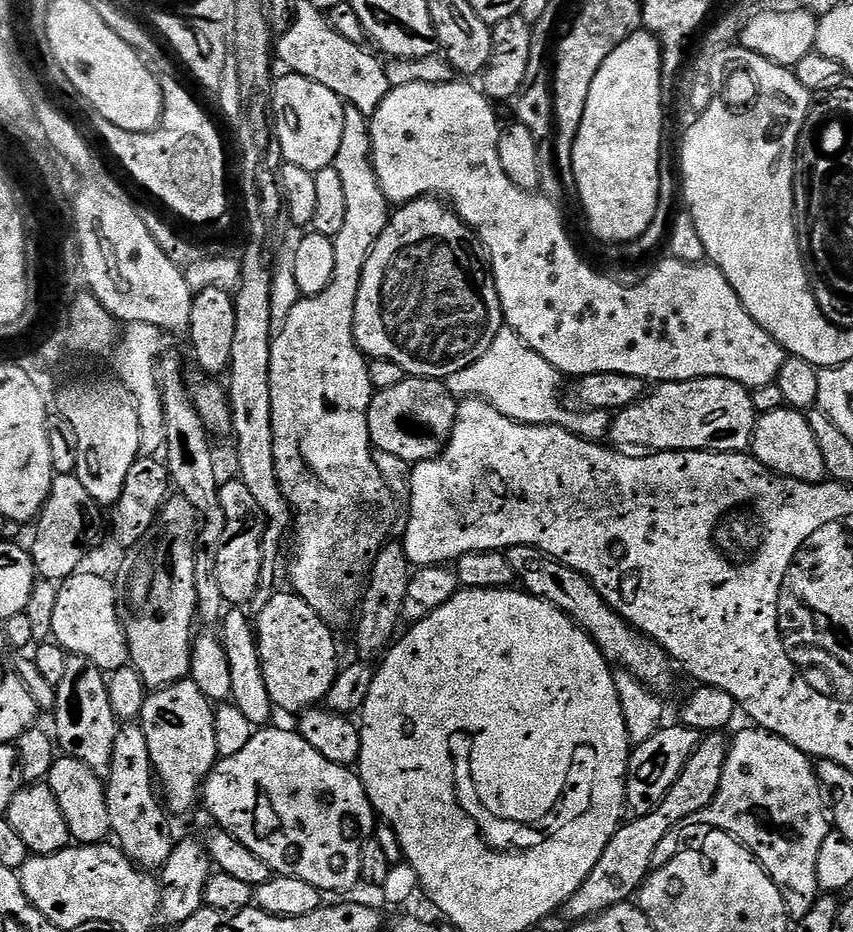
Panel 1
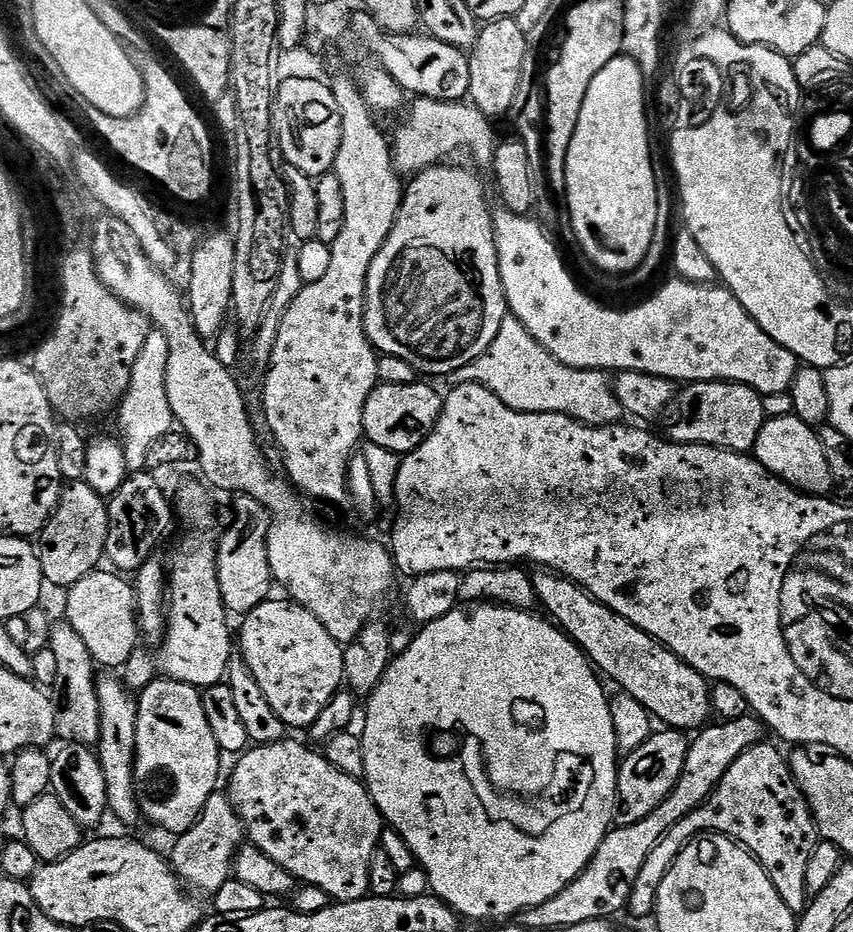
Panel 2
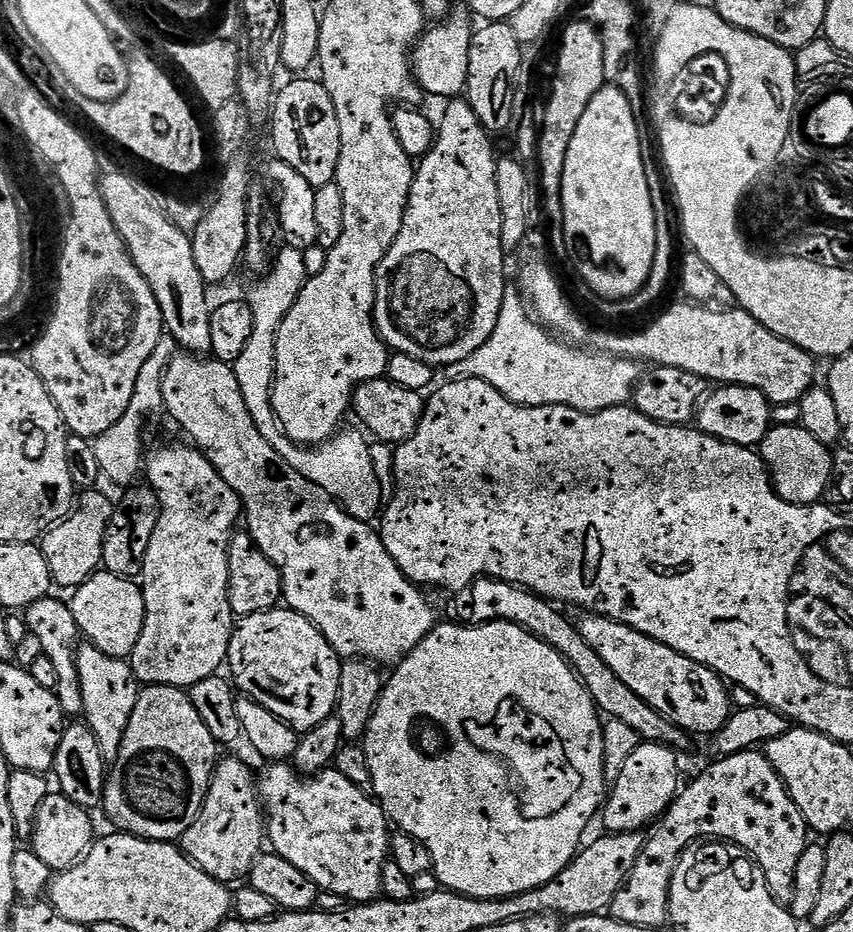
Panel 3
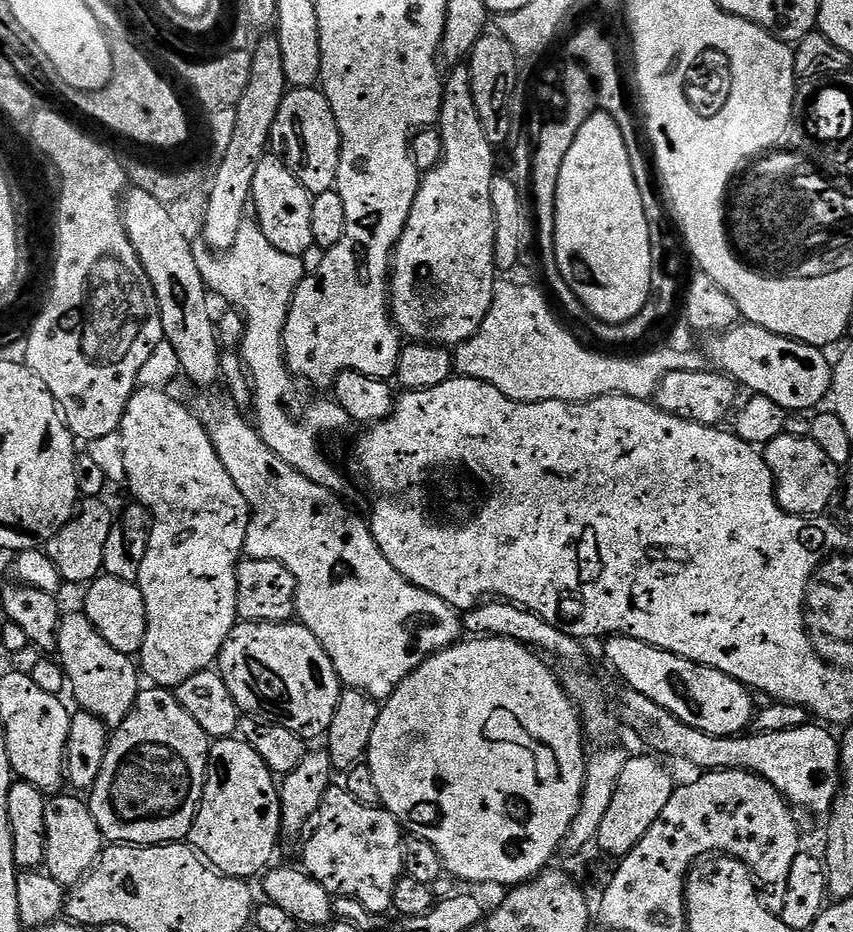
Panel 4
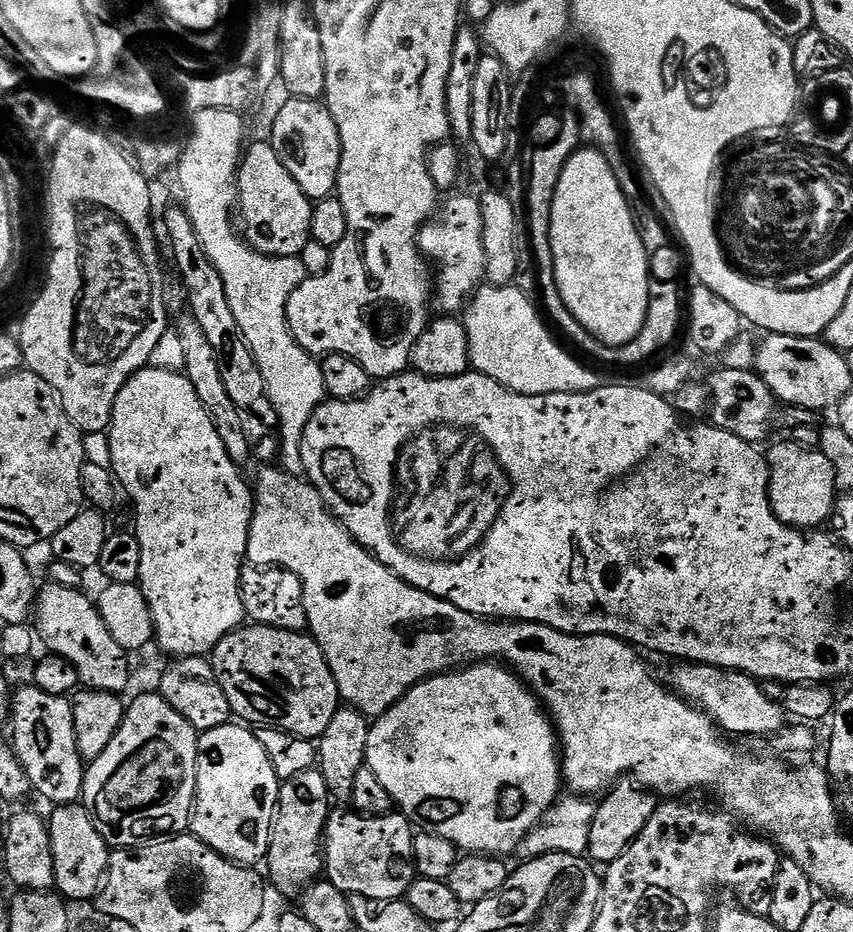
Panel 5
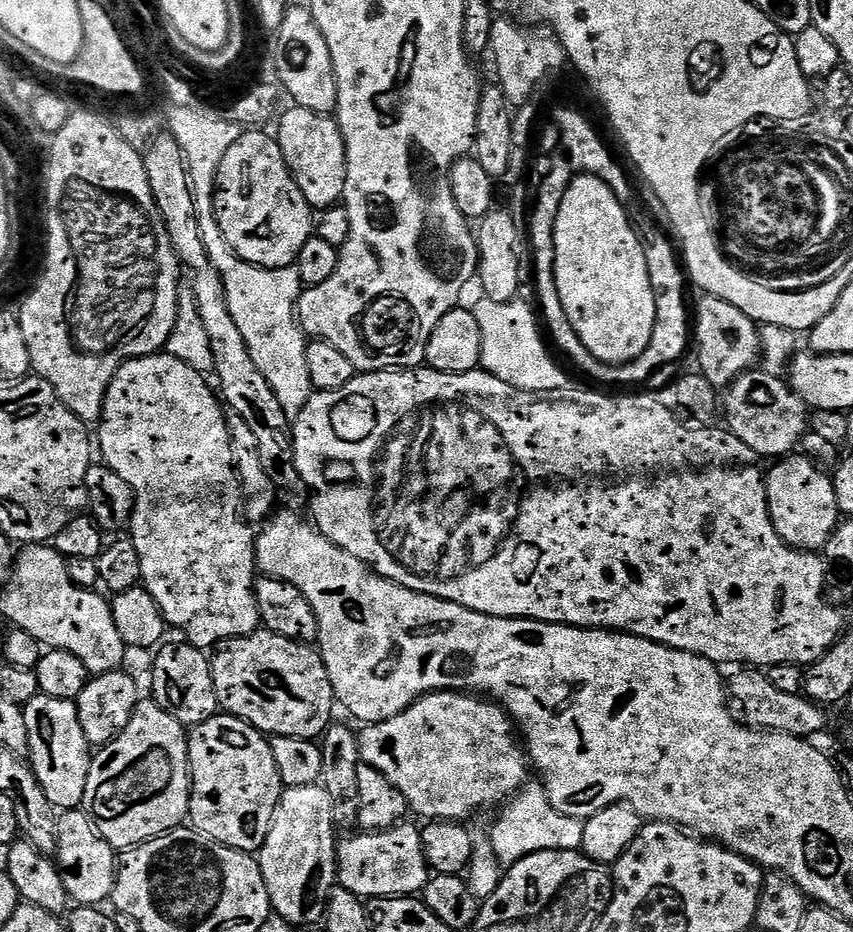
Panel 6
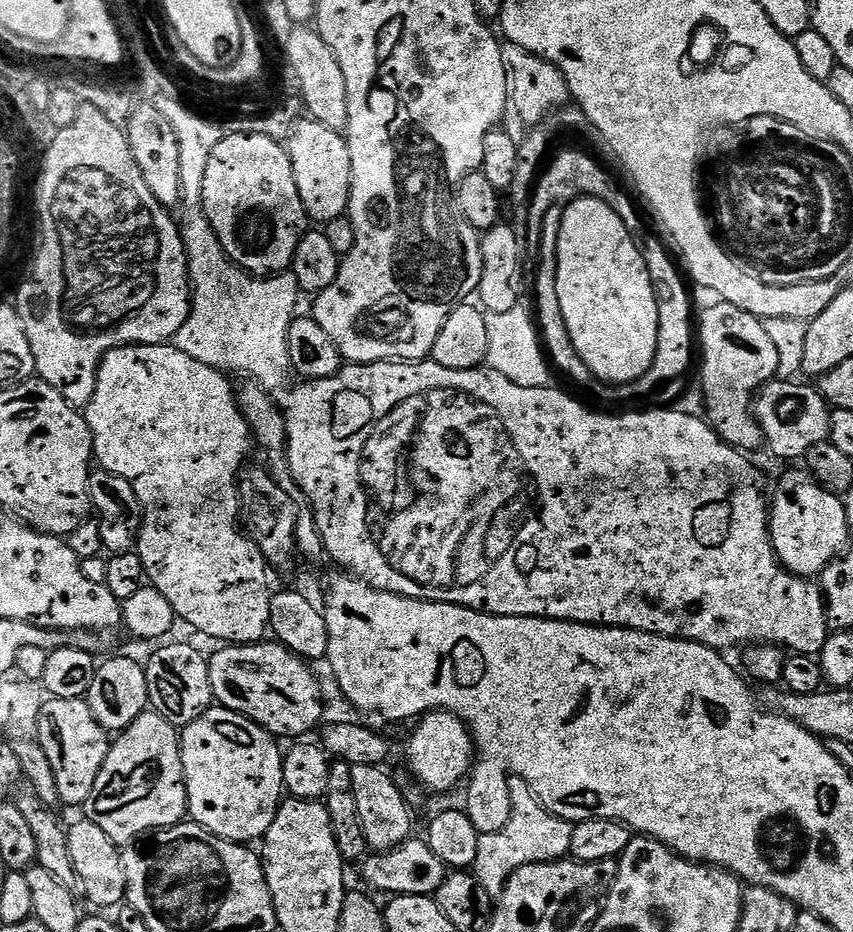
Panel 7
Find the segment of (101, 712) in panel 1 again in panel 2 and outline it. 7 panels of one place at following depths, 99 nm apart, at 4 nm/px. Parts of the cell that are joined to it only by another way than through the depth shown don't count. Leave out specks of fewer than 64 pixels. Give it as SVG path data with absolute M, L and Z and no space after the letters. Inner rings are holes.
M66 622L53 623L48 635L48 646L54 650L58 662L58 678L55 688L51 689L52 703L56 705L54 722L56 735L64 744L81 744L87 748L99 745L102 730L102 714L98 710L98 665L92 659L86 642Z

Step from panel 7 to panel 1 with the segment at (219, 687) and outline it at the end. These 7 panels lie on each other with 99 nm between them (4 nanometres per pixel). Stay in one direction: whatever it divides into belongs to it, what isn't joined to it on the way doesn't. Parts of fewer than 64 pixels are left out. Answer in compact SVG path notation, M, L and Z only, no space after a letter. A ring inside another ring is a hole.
M285 590L285 592L280 592L275 596L275 594L269 595L268 601L264 604L259 605L258 611L260 613L254 616L254 631L256 634L256 646L258 648L258 654L260 655L260 665L262 666L262 678L266 678L266 690L270 690L270 698L272 699L273 705L277 709L280 708L284 712L293 712L293 714L299 714L313 706L319 705L321 701L327 697L330 686L334 682L336 673L338 671L338 663L336 664L336 640L334 637L333 629L328 627L326 621L320 617L320 615L312 609L309 604L302 599L302 597L297 596L295 592L291 590Z

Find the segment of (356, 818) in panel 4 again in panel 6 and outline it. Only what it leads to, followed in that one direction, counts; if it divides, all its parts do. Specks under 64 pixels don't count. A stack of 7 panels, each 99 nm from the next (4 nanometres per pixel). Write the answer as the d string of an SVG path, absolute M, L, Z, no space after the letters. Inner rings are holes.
M401 822L384 832L361 831L360 836L348 834L336 845L336 879L339 887L350 890L350 894L361 898L379 898L381 896L416 896L423 893L430 879L428 859L424 857L424 847L417 825Z

